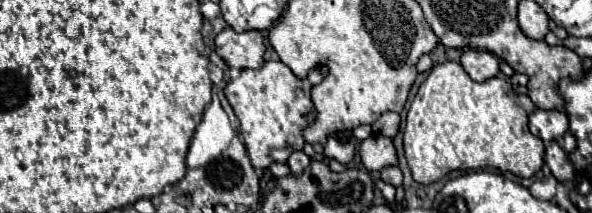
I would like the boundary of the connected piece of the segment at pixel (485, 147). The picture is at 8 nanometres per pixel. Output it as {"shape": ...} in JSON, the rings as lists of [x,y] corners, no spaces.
{"shape":[[[447,61],[435,65],[425,83],[421,83],[407,113],[403,147],[413,179],[421,185],[429,185],[445,177],[449,171],[481,167],[509,171],[517,177],[533,177],[543,167],[545,149],[543,141],[529,133],[527,121],[527,113],[515,103],[515,91],[511,89],[510,80],[504,75],[487,79],[487,83],[475,83],[459,63]]]}

